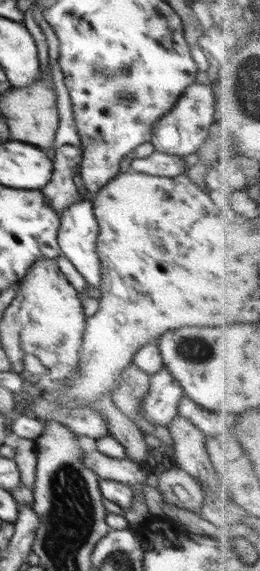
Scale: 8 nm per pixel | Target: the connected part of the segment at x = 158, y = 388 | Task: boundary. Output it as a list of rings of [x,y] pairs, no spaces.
[[[163,367],[151,375],[151,383],[139,411],[151,425],[168,426],[178,415],[177,407],[183,395],[183,387],[173,379],[167,367]]]

